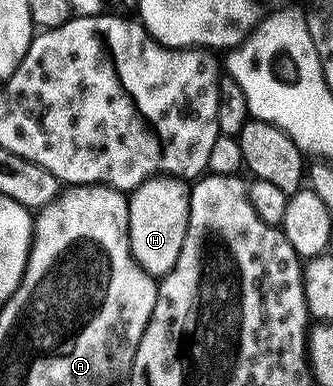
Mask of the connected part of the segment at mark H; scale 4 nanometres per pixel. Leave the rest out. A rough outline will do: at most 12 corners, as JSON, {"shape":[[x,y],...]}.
{"shape":[[155,176],[130,193],[133,258],[173,270],[185,242],[188,185]]}

